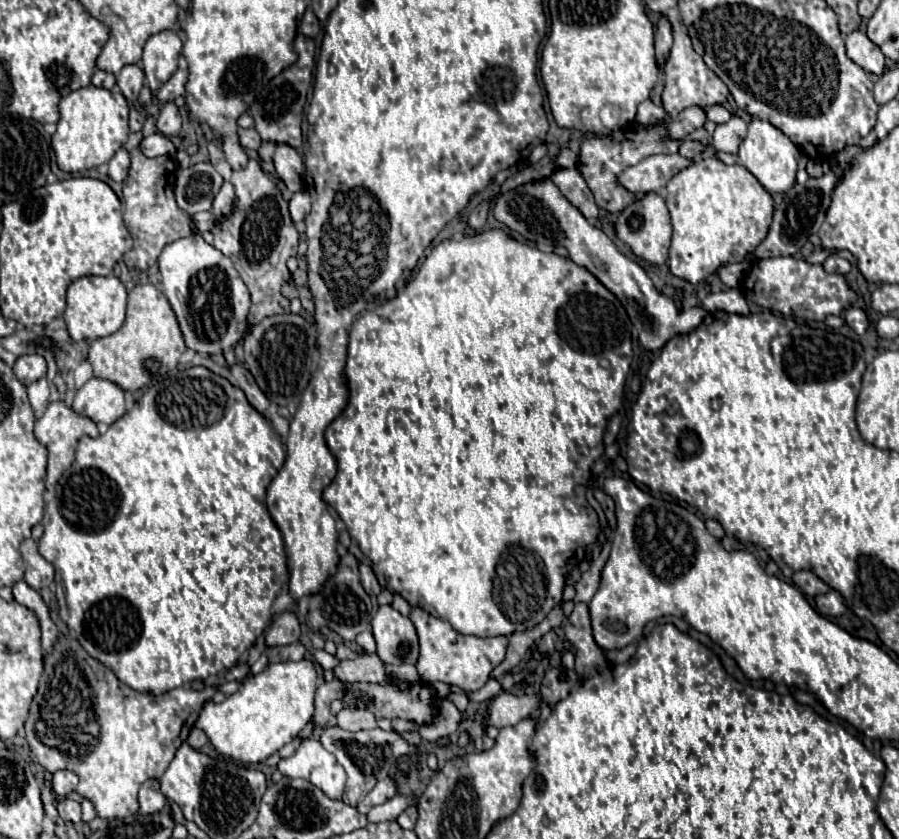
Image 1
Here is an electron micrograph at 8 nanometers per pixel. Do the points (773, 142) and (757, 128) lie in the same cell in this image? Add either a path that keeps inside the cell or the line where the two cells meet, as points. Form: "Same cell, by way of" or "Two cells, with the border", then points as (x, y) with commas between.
Same cell, by way of (767, 134)

